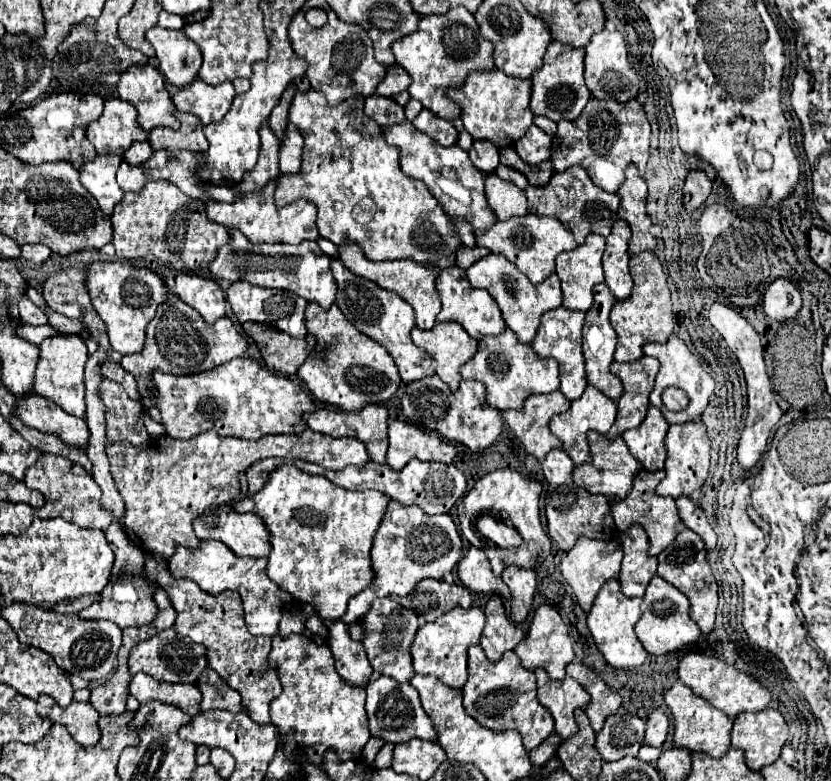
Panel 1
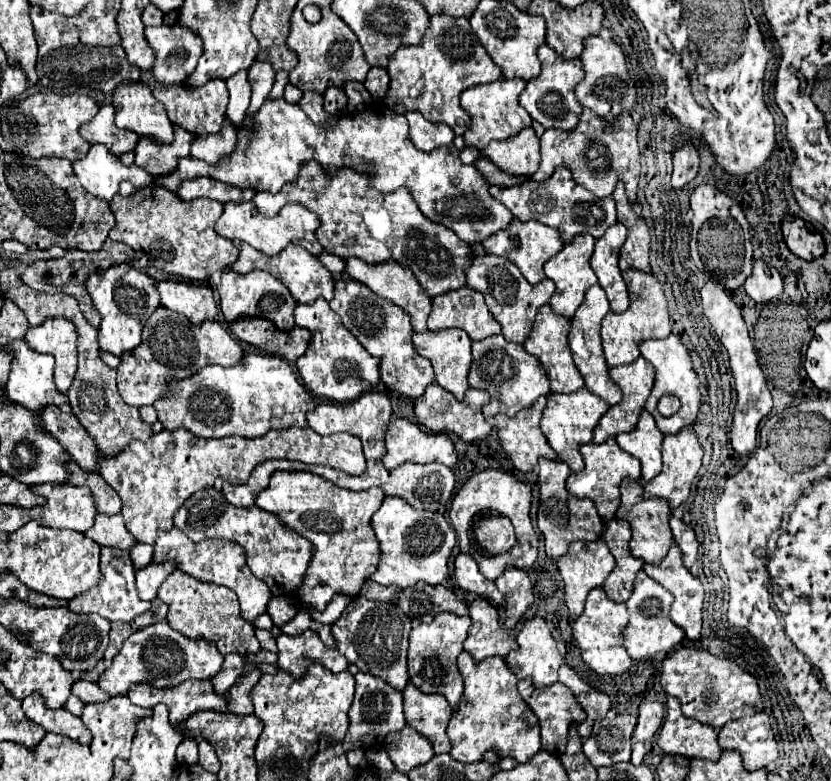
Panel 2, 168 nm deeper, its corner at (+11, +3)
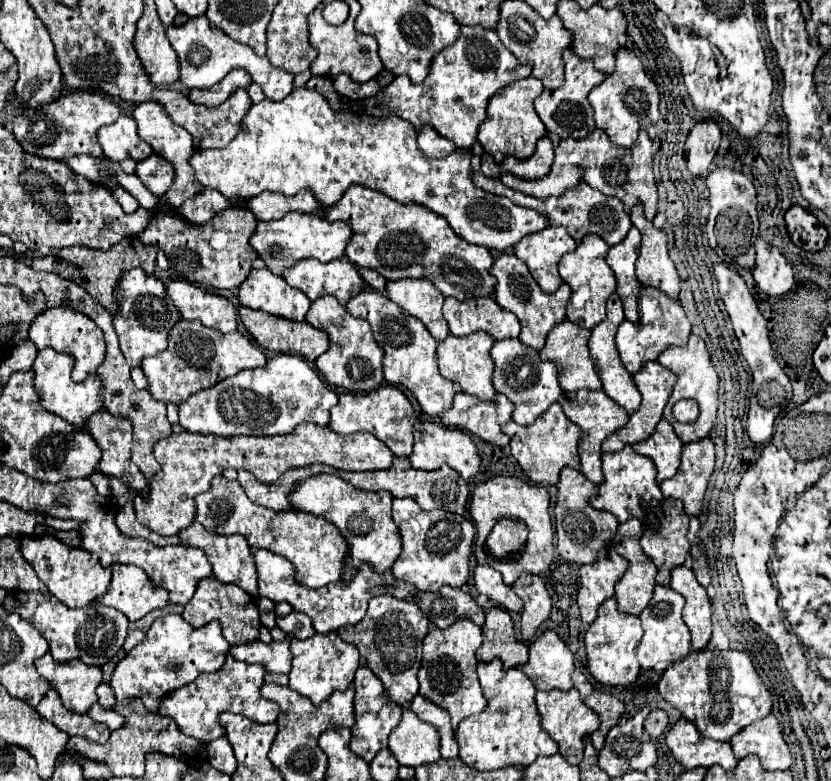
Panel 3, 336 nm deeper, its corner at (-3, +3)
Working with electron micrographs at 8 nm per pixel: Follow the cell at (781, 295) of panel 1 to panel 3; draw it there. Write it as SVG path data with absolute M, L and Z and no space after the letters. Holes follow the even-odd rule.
M756 240L756 266L752 276L758 288L768 296L782 296L794 286L794 274L790 262L766 240Z

